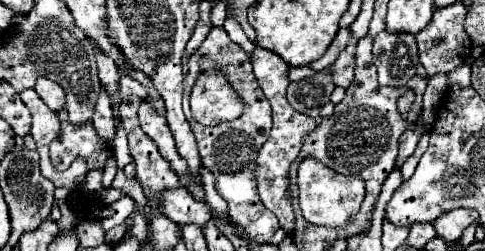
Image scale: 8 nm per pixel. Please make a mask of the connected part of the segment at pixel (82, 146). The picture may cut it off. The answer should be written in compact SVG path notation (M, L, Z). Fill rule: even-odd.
M67 108L57 112L61 120L61 132L51 144L51 162L55 170L67 170L75 158L85 158L89 170L105 170L107 158L113 154L111 146L105 146L97 132L93 130L93 122L89 120L85 126L73 126L67 118Z

